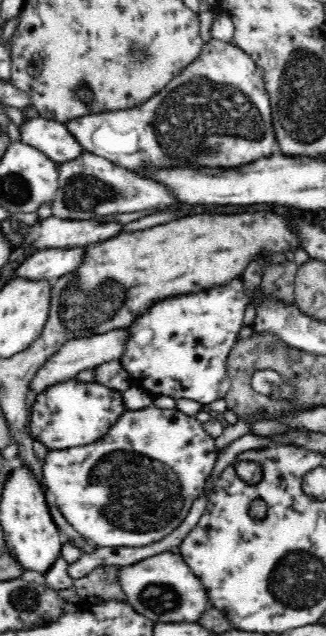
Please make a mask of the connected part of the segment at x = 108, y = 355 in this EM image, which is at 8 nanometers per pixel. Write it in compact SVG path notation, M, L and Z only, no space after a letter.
M118 328L111 329L104 333L99 333L90 337L75 337L64 342L58 351L50 356L38 369L34 375L34 379L30 381L28 389L34 392L41 392L49 385L54 385L69 379L76 378L76 375L83 369L95 368L103 363L110 363L110 361L119 361L126 353L126 345L128 345L128 329Z

